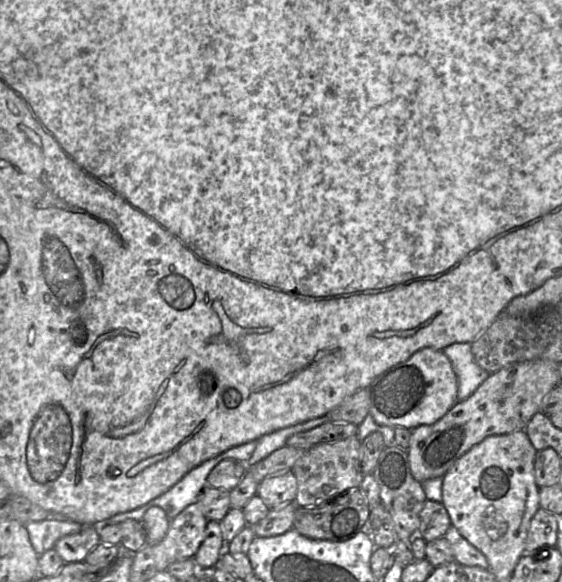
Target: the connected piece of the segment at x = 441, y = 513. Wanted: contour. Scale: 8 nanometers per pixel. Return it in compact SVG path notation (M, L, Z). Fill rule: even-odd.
M427 501L420 512L418 534L430 542L443 537L451 526L447 510L441 502Z

